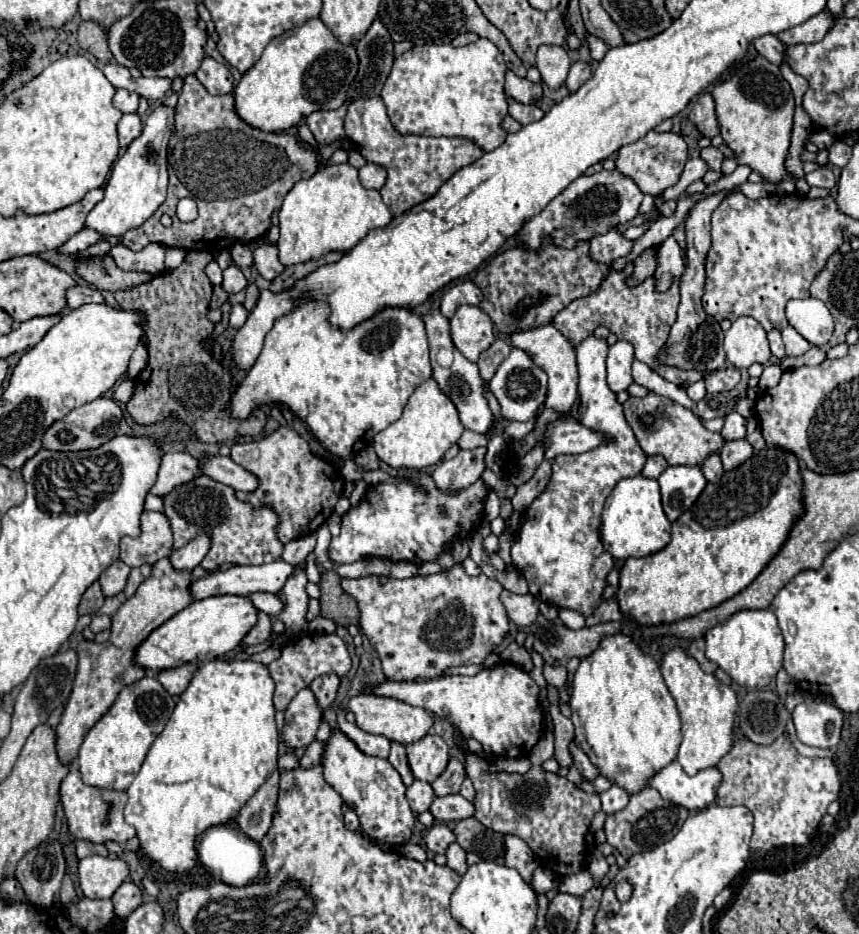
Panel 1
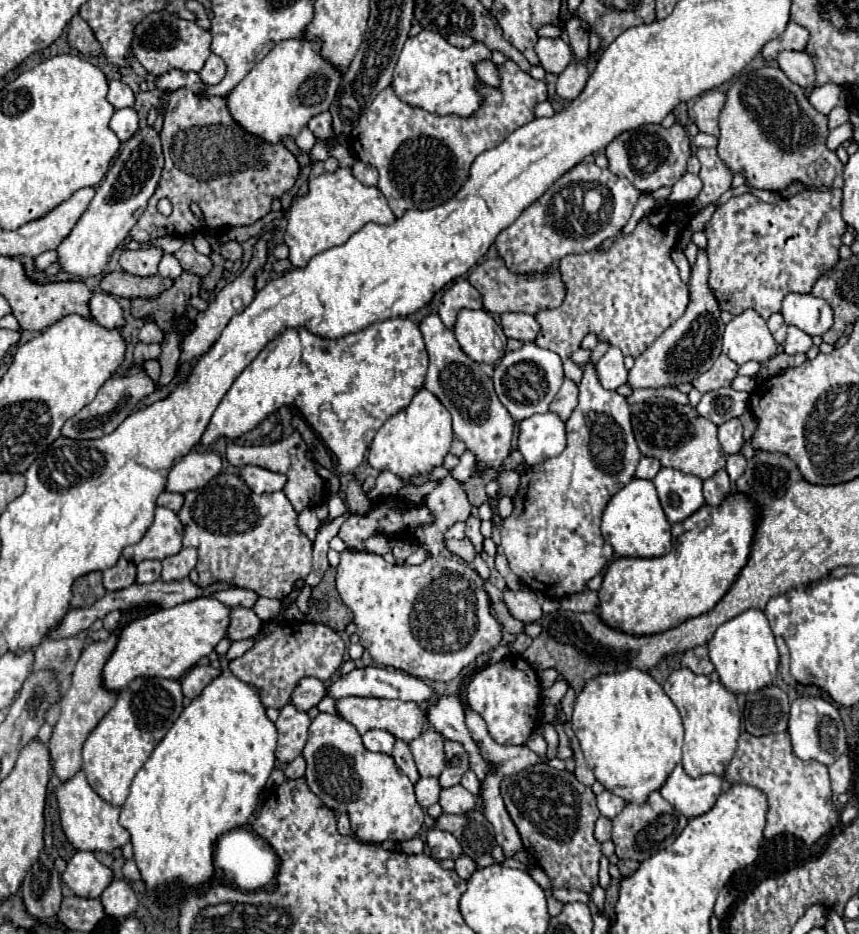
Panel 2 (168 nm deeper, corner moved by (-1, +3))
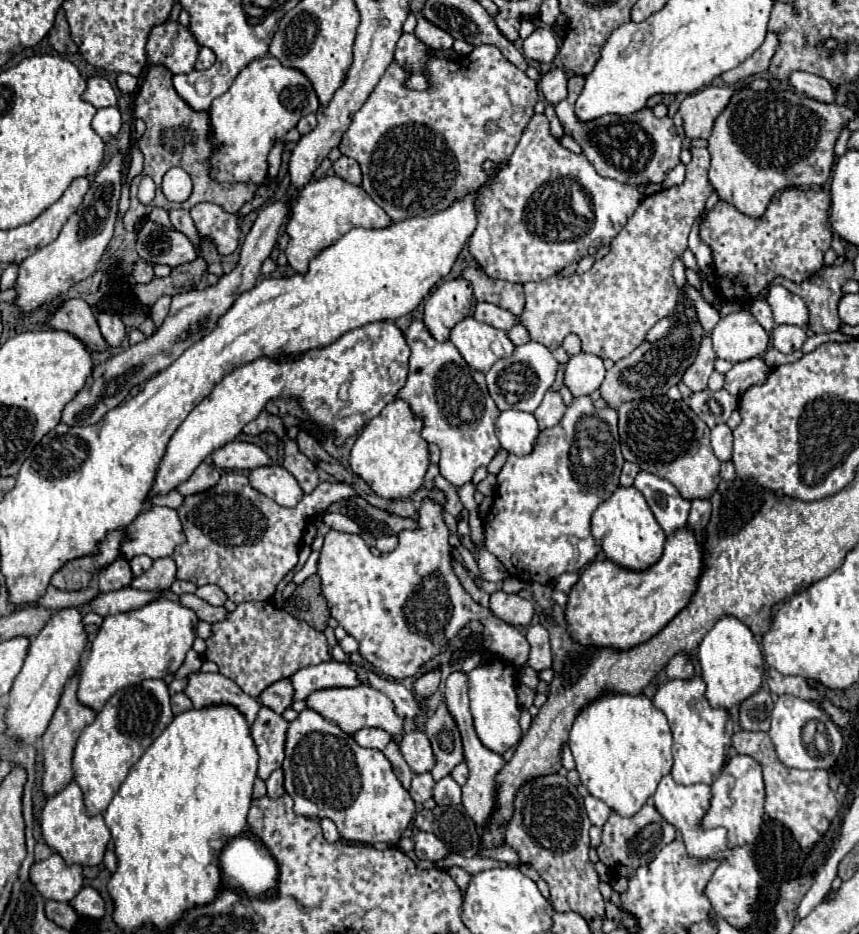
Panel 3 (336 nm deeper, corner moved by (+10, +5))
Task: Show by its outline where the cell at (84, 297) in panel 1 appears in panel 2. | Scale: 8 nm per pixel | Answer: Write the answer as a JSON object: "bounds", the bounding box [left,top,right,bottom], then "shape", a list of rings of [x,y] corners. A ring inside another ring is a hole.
{"bounds":[90,292,126,330],"shape":[[[98,292],[92,296],[90,312],[92,312],[94,320],[108,330],[120,330],[126,324],[120,304],[114,300],[114,296],[110,296],[106,292]]]}

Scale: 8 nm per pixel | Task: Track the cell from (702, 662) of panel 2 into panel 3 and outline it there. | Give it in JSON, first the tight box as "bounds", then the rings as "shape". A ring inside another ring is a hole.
{"bounds":[667,654,693,678],"shape":[[[675,654],[669,664],[667,664],[667,676],[669,678],[691,678],[693,676],[693,662],[691,662],[691,654]]]}

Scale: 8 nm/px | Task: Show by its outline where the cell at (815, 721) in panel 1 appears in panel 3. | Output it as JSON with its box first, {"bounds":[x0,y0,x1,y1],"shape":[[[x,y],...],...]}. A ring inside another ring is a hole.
{"bounds":[771,694,843,770],"shape":[[[783,694],[775,702],[771,714],[771,742],[775,744],[779,760],[789,768],[799,770],[815,770],[815,768],[831,768],[843,748],[843,738],[839,728],[833,724],[829,714],[823,708],[809,700],[801,700],[797,696]]]}

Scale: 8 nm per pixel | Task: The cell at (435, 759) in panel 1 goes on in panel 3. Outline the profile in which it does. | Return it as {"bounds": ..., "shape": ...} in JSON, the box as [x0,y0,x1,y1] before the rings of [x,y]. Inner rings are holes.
{"bounds":[399,730,435,774],"shape":[[[421,730],[407,732],[403,736],[403,740],[399,742],[399,748],[401,748],[401,754],[407,760],[409,768],[415,774],[429,772],[435,766],[435,756],[433,756],[433,750],[431,750],[431,742],[425,736],[425,732],[421,732]]]}

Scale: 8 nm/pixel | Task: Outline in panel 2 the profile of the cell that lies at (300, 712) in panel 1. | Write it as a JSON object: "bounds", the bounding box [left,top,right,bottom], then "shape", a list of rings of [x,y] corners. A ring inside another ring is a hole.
{"bounds":[274,704,310,764],"shape":[[[286,704],[280,710],[278,720],[274,722],[278,730],[278,748],[276,748],[276,760],[282,764],[292,762],[304,748],[308,740],[308,726],[310,718],[304,712],[298,712],[292,704]]]}

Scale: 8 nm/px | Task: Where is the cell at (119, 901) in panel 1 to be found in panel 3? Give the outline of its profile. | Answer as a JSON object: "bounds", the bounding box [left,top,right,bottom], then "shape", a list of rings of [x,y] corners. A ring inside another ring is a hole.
{"bounds":[71,886,105,918],"shape":[[[85,886],[71,900],[71,904],[77,910],[77,914],[81,914],[81,916],[89,916],[89,918],[103,918],[105,916],[105,900],[101,898],[101,894],[93,886]]]}

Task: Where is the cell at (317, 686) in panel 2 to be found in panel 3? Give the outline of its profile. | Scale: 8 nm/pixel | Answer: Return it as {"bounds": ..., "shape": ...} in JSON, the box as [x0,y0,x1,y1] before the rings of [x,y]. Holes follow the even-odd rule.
{"bounds":[259,680,293,714],"shape":[[[279,680],[261,692],[259,702],[277,714],[283,714],[293,704],[293,684],[287,680]]]}

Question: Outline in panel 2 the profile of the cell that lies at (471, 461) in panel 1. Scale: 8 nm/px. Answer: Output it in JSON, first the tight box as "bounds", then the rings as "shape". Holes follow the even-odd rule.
{"bounds":[336,476,502,682],"shape":[[[452,476],[444,478],[426,498],[426,508],[430,510],[434,520],[432,524],[424,524],[416,530],[420,548],[428,552],[428,558],[422,564],[388,564],[380,554],[346,548],[340,552],[340,564],[336,568],[336,588],[342,602],[352,610],[352,622],[356,624],[360,644],[370,652],[376,664],[402,670],[420,680],[430,678],[436,682],[448,682],[480,654],[490,652],[500,644],[502,626],[492,616],[490,598],[482,586],[482,578],[478,576],[478,572],[466,560],[446,548],[444,534],[448,532],[448,528],[456,522],[466,520],[472,510],[462,484]]]}

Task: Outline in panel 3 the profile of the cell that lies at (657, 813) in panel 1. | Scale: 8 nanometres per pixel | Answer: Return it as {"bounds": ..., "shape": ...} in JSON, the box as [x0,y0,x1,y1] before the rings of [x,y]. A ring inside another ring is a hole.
{"bounds":[597,802,677,876],"shape":[[[649,802],[633,816],[625,818],[617,812],[611,812],[609,820],[605,822],[603,826],[603,838],[601,838],[601,844],[597,848],[599,852],[599,860],[611,870],[615,872],[617,876],[633,876],[635,868],[649,862],[649,856],[651,860],[655,858],[655,854],[667,846],[669,842],[673,842],[677,836],[677,828],[669,822],[665,822],[665,818],[661,818],[661,814],[657,812],[655,806],[651,806]]]}

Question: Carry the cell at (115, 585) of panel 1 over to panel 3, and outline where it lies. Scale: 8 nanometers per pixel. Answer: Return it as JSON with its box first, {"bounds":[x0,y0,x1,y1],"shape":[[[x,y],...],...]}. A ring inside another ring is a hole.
{"bounds":[97,558,133,592],"shape":[[[117,558],[109,566],[101,568],[97,574],[97,584],[99,584],[101,592],[121,590],[121,588],[129,586],[131,580],[133,580],[133,574],[131,574],[129,562],[125,558]]]}

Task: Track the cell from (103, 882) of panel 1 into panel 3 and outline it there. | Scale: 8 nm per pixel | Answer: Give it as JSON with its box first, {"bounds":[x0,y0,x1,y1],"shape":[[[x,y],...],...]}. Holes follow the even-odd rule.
{"bounds":[31,854,83,902],"shape":[[[53,854],[33,864],[31,882],[47,900],[71,902],[83,888],[83,866],[65,864],[61,854]]]}

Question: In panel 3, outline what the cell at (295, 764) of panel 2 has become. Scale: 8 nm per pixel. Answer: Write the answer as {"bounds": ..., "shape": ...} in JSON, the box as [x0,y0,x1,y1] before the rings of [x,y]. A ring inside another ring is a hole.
{"bounds":[267,768,285,798],"shape":[[[277,768],[269,778],[267,778],[267,796],[269,798],[277,798],[285,792],[283,788],[283,768]]]}

